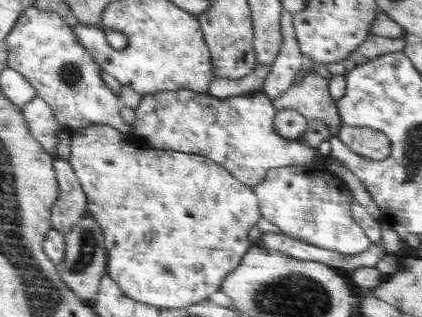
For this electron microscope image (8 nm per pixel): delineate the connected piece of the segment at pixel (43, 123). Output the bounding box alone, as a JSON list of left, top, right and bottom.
[23,96,67,160]

